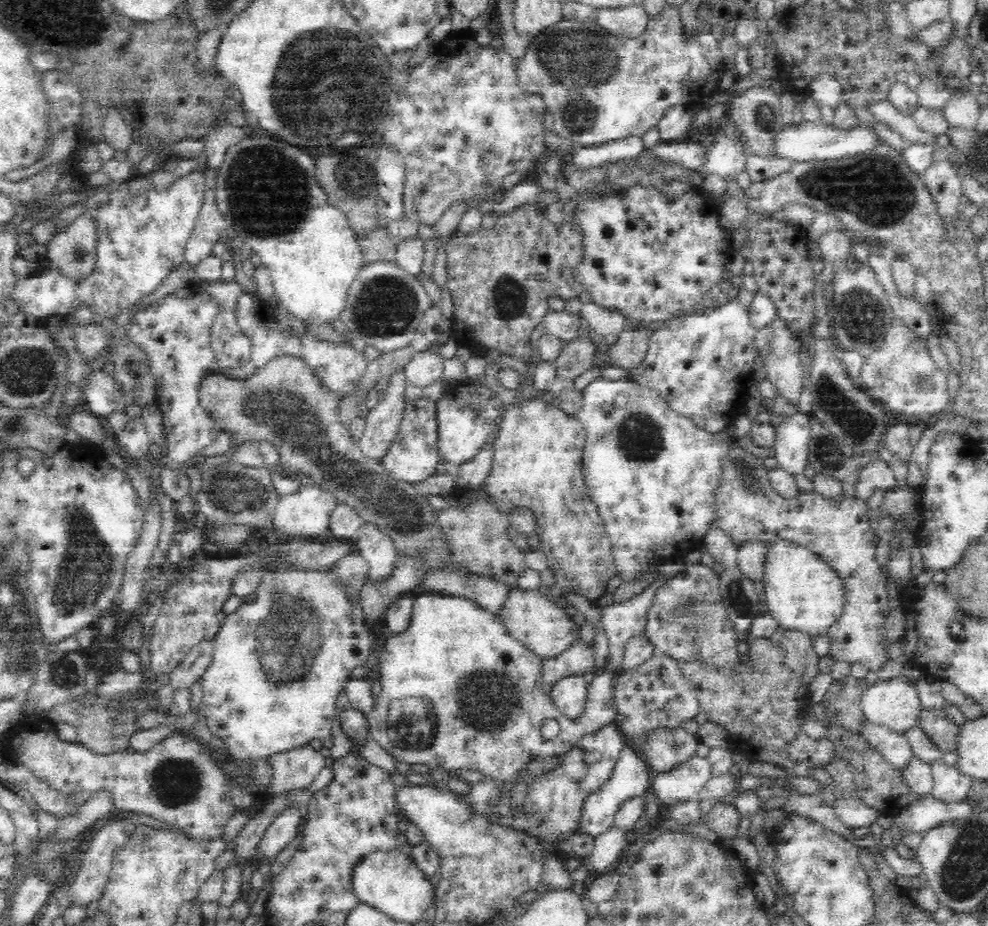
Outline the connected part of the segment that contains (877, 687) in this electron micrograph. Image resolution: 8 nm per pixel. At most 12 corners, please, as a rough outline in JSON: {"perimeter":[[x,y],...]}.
{"perimeter":[[877,679],[860,694],[866,719],[897,733],[921,707],[912,681]]}

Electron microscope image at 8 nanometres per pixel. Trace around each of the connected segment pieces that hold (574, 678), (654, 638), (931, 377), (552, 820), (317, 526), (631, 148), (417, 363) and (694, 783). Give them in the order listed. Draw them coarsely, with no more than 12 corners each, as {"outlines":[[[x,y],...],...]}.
{"outlines":[[[562,674],[548,682],[558,710],[574,718],[584,704],[586,680]],[[688,565],[655,594],[645,632],[658,653],[737,656],[712,568]],[[894,320],[862,361],[872,398],[915,418],[945,414],[948,378]],[[619,720],[578,739],[516,816],[491,823],[548,843],[567,838],[582,800],[628,743]],[[306,484],[279,498],[282,535],[324,536],[337,504],[330,490]],[[630,136],[579,147],[572,156],[575,171],[598,169],[643,150]],[[418,351],[402,372],[409,385],[428,388],[446,380],[443,358]],[[694,754],[651,786],[667,806],[689,800],[710,778],[706,758]]]}

